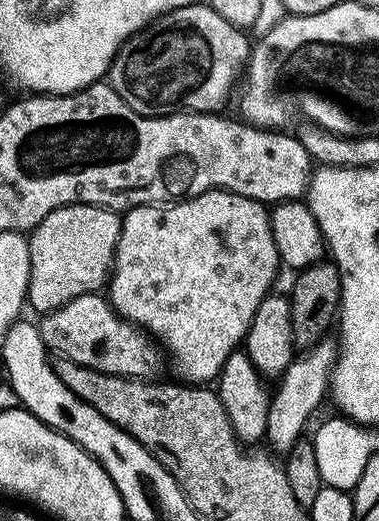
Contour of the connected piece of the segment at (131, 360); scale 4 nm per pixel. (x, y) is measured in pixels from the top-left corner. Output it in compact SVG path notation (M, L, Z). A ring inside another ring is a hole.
M100 293L79 296L63 304L57 310L48 311L42 318L45 319L40 319L39 325L45 349L54 355L69 358L75 364L98 370L104 374L120 374L123 378L134 380L152 379L156 375L153 373L161 366L161 358L157 355L158 343L146 331L121 317Z

